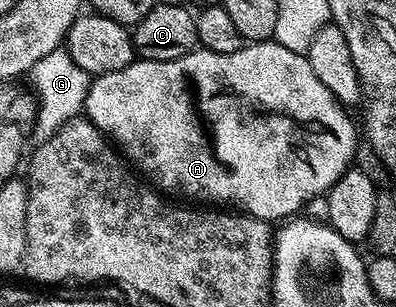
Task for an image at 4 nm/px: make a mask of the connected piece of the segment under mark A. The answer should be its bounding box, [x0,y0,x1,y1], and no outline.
[82,39,356,222]

